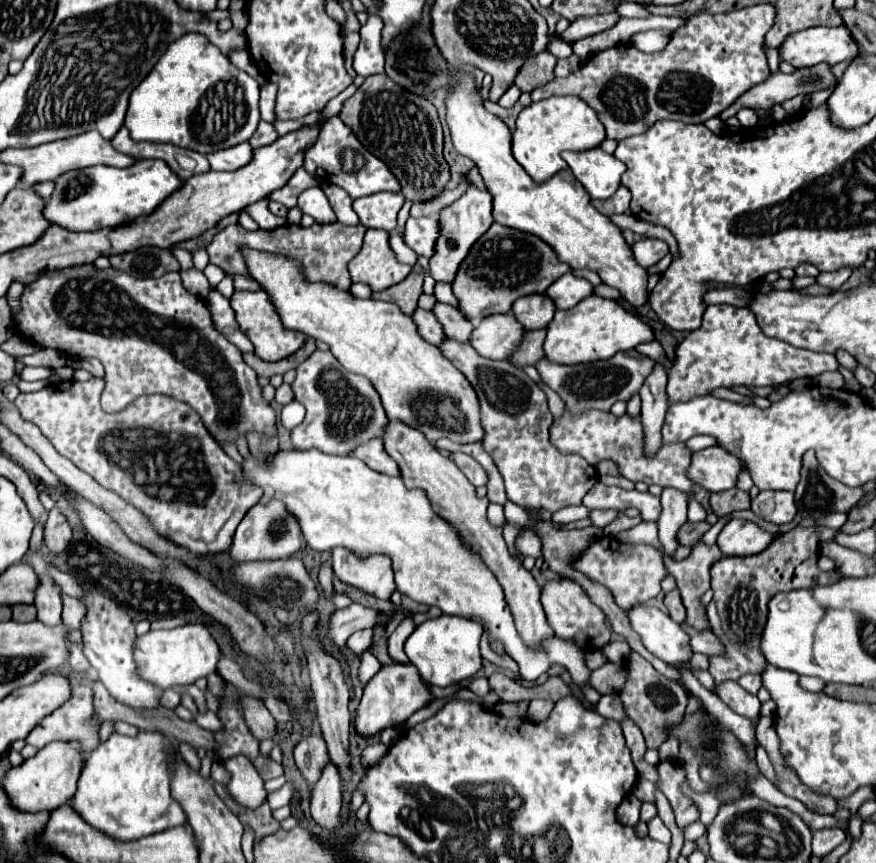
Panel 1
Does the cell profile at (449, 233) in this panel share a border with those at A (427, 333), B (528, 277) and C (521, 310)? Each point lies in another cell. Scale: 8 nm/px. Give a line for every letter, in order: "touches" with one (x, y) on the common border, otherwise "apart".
A: apart
B: touches (469, 251)
C: apart

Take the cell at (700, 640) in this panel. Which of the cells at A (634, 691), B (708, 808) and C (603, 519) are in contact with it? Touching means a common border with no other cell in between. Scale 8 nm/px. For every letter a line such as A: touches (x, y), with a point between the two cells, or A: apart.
A: apart
B: apart
C: apart

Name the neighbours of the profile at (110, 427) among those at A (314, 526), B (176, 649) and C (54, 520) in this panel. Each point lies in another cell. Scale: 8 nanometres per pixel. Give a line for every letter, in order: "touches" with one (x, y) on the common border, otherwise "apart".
A: touches (250, 484)
B: apart
C: apart

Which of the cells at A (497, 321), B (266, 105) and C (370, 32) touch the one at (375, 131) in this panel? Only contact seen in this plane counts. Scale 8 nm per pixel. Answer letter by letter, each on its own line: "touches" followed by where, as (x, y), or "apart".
A: apart
B: apart
C: touches (374, 74)

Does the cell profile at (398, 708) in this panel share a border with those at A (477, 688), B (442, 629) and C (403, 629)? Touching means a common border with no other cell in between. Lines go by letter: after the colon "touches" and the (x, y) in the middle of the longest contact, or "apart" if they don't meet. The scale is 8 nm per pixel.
A: apart
B: touches (416, 669)
C: touches (401, 663)

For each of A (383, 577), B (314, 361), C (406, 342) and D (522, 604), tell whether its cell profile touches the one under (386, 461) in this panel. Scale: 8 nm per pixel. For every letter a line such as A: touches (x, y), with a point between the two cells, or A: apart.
A: apart
B: touches (365, 443)
C: apart
D: touches (391, 457)

